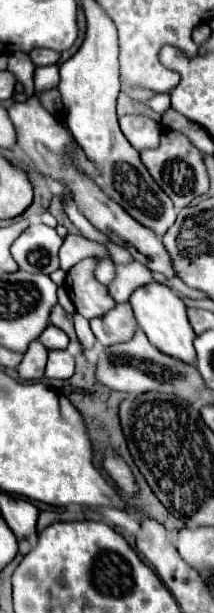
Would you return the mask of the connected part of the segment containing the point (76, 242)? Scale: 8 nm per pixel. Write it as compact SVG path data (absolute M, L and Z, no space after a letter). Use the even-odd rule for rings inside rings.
M67 234L65 242L59 250L61 270L67 272L71 266L85 260L87 256L107 256L107 258L111 258L109 250L105 246L97 246L97 242L91 242L81 234Z

